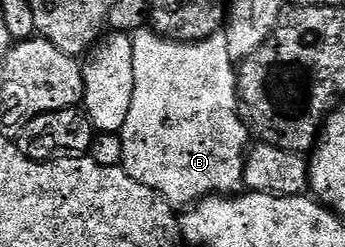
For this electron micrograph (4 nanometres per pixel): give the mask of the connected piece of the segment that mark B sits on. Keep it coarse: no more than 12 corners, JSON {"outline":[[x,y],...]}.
{"outline":[[143,26],[121,167],[178,206],[237,193],[252,137],[225,35]]}

